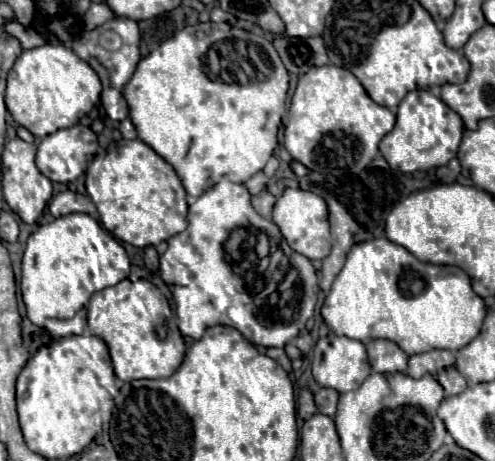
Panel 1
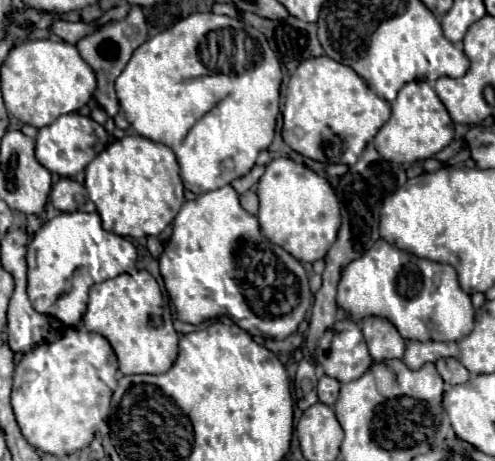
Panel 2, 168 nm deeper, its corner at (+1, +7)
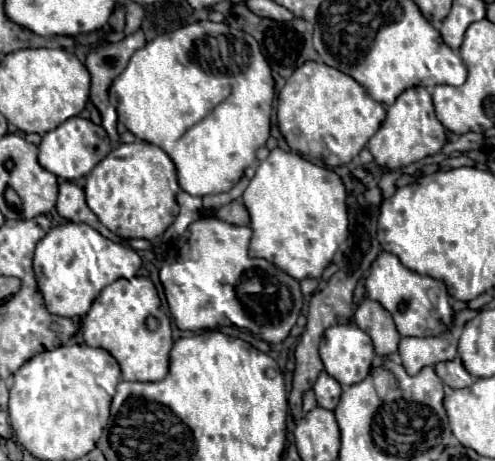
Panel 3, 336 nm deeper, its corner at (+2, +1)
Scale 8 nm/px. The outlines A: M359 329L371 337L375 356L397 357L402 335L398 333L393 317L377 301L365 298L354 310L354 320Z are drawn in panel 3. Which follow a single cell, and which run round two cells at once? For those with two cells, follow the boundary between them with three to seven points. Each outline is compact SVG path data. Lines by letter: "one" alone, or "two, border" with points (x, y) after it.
A: one

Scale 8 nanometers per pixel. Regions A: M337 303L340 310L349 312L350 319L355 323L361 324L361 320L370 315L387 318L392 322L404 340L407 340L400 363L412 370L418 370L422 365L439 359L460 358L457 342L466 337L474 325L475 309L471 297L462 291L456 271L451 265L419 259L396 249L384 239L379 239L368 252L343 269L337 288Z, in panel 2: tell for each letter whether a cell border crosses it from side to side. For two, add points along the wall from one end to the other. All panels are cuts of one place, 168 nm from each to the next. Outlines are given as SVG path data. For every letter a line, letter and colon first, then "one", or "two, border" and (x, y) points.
A: two, border (407, 340), (433, 339), (456, 342)

